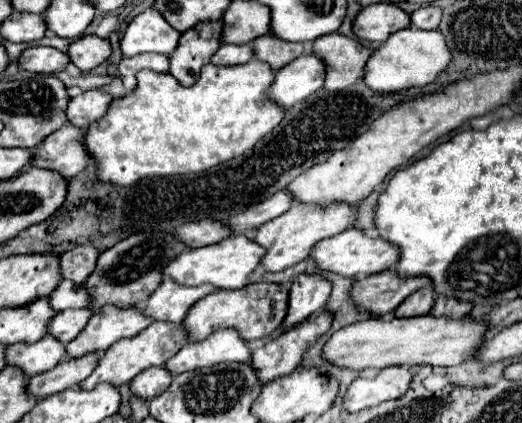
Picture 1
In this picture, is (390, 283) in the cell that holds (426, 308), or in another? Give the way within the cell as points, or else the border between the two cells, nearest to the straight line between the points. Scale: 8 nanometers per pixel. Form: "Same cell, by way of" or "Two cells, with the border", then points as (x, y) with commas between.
Two cells, with the border (393, 314), (394, 310), (399, 308), (400, 304), (410, 294), (413, 294), (420, 288), (431, 285)

